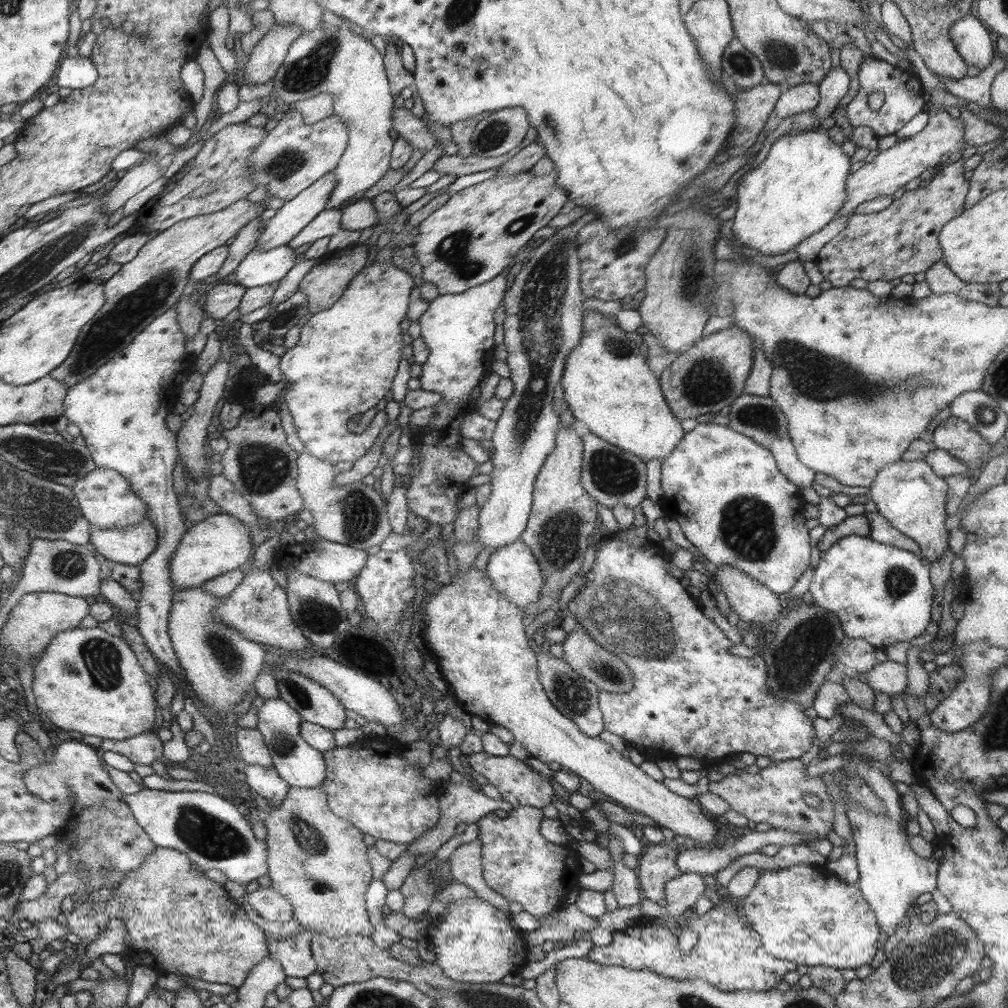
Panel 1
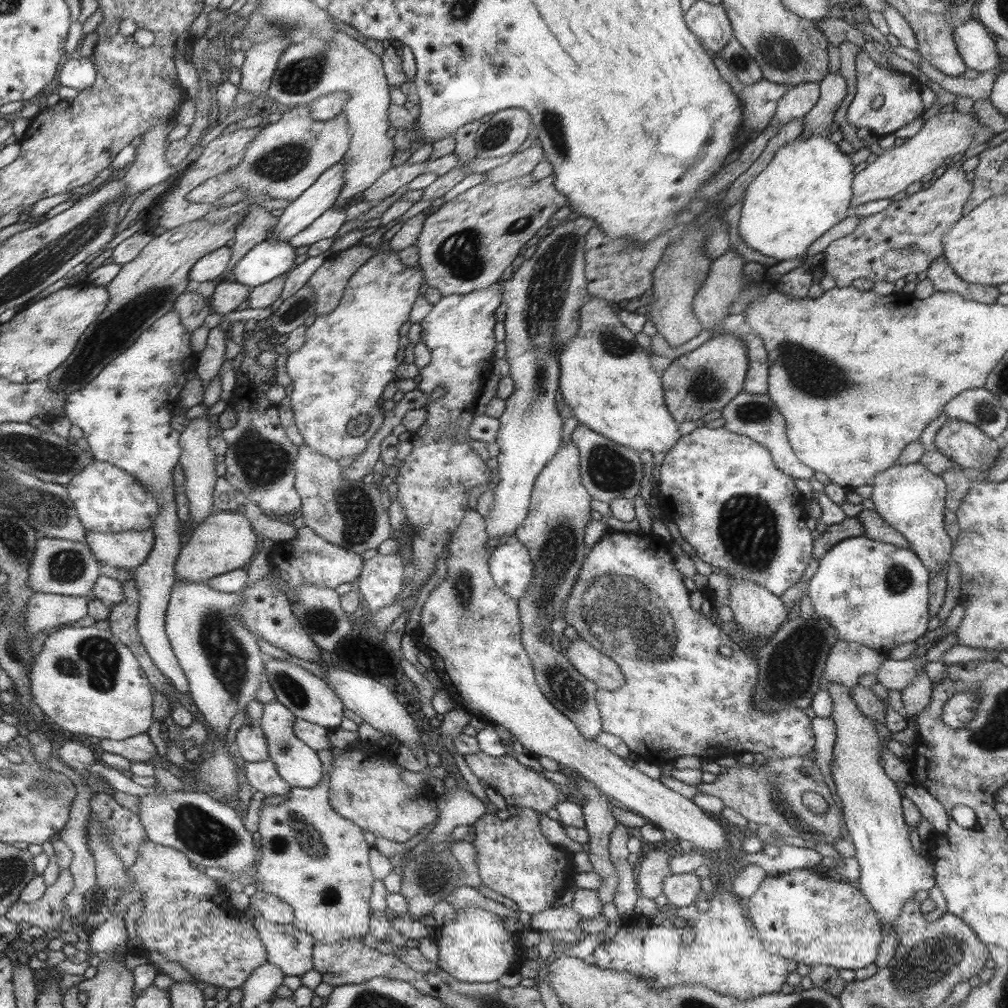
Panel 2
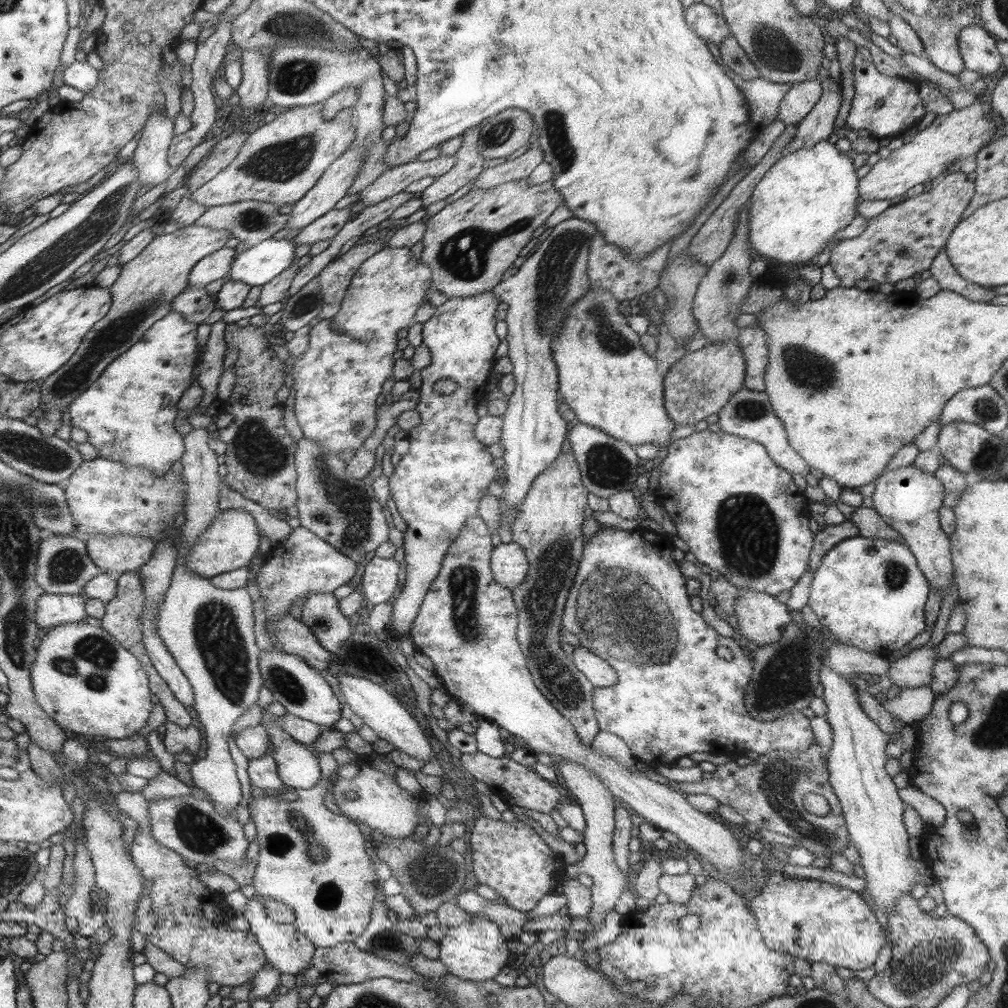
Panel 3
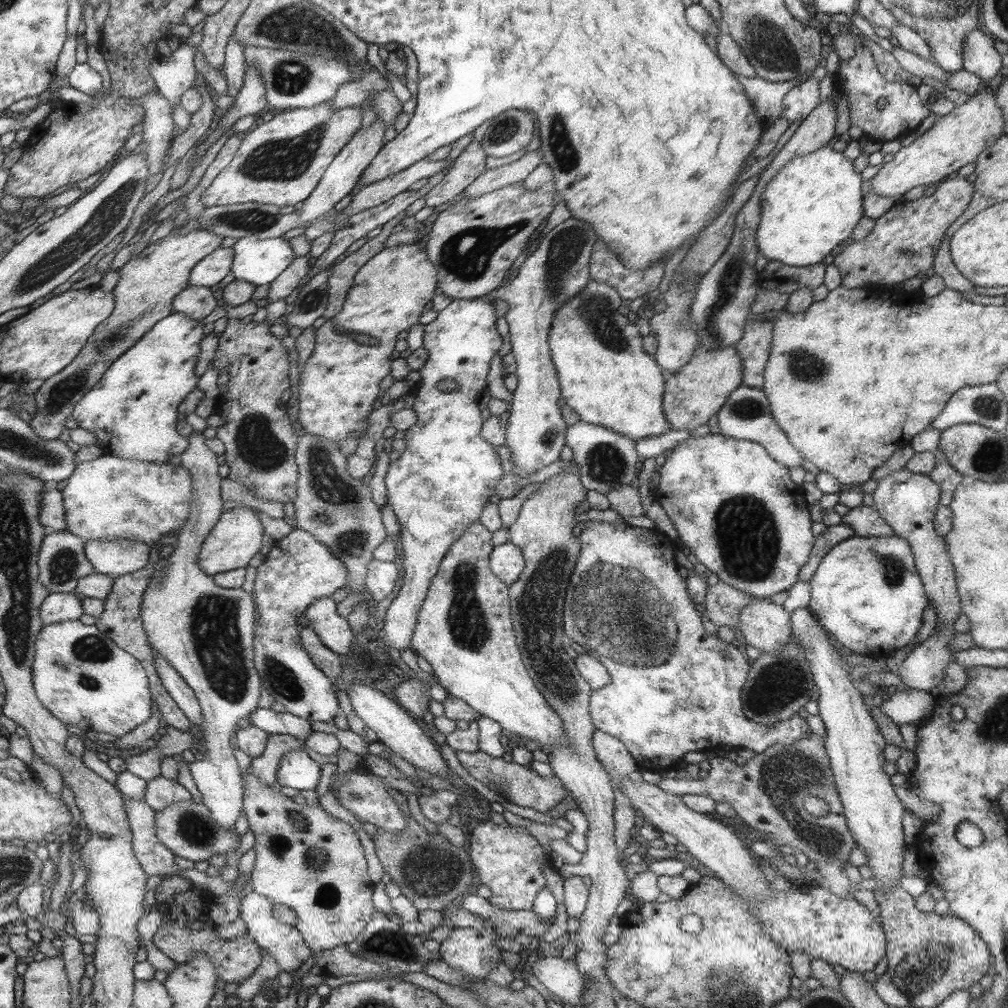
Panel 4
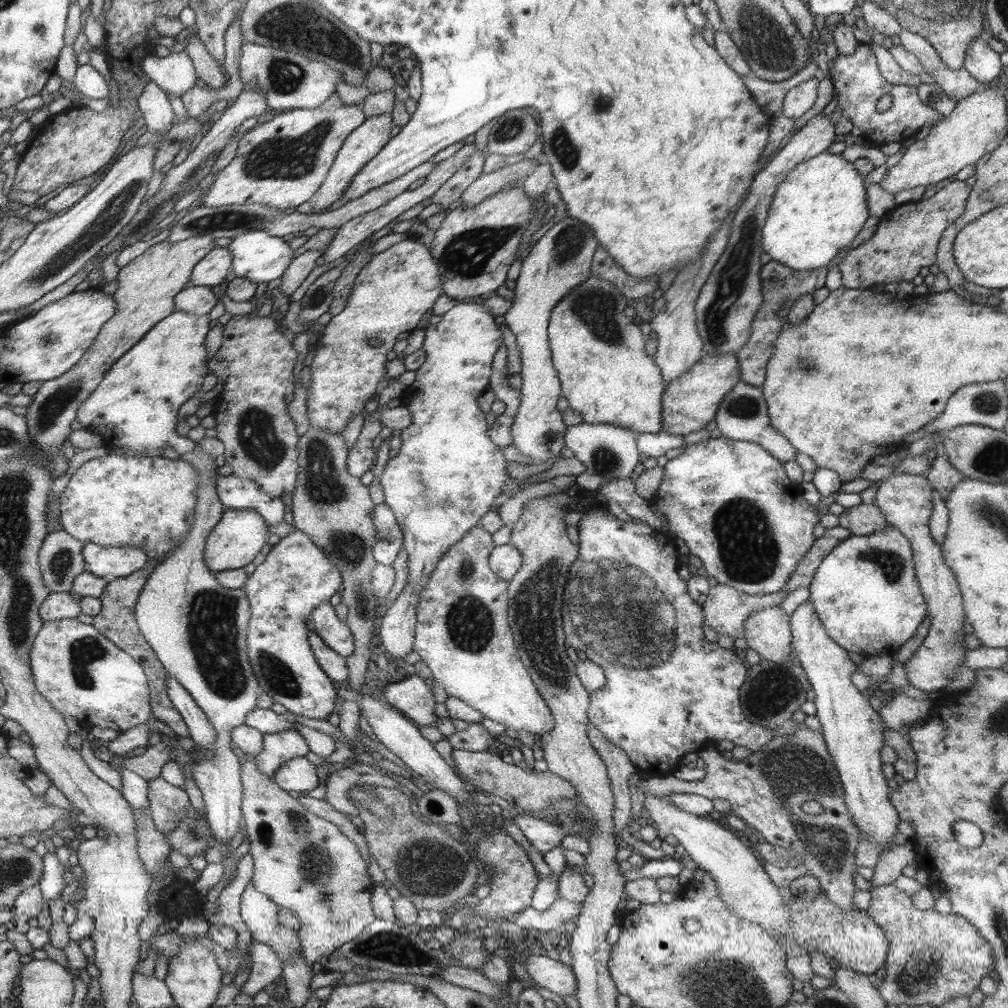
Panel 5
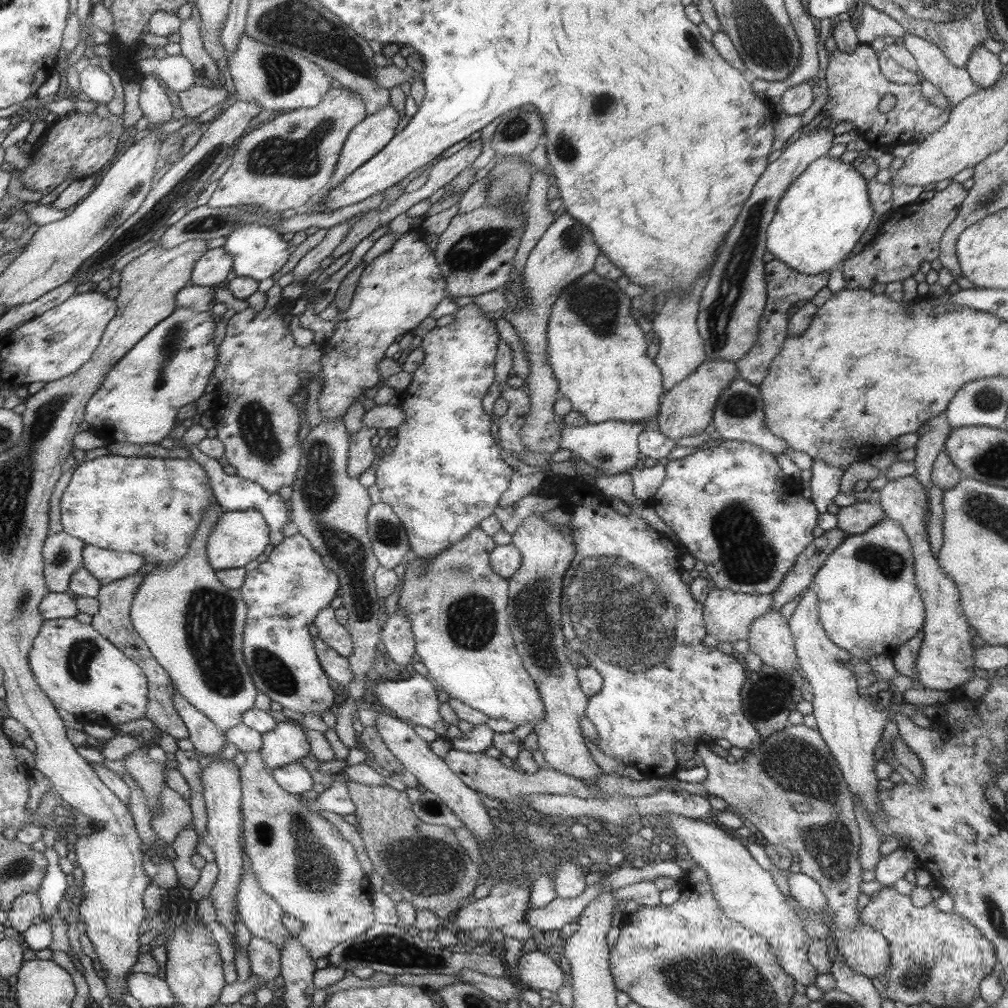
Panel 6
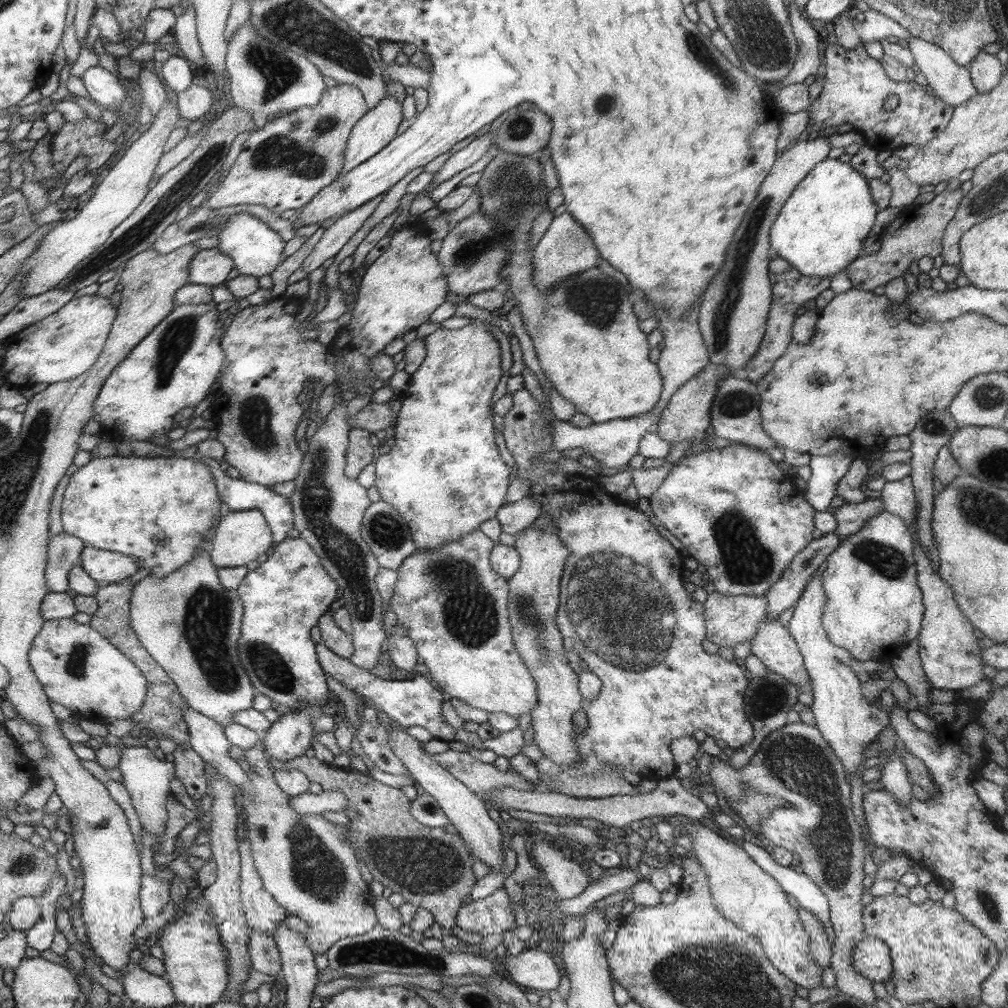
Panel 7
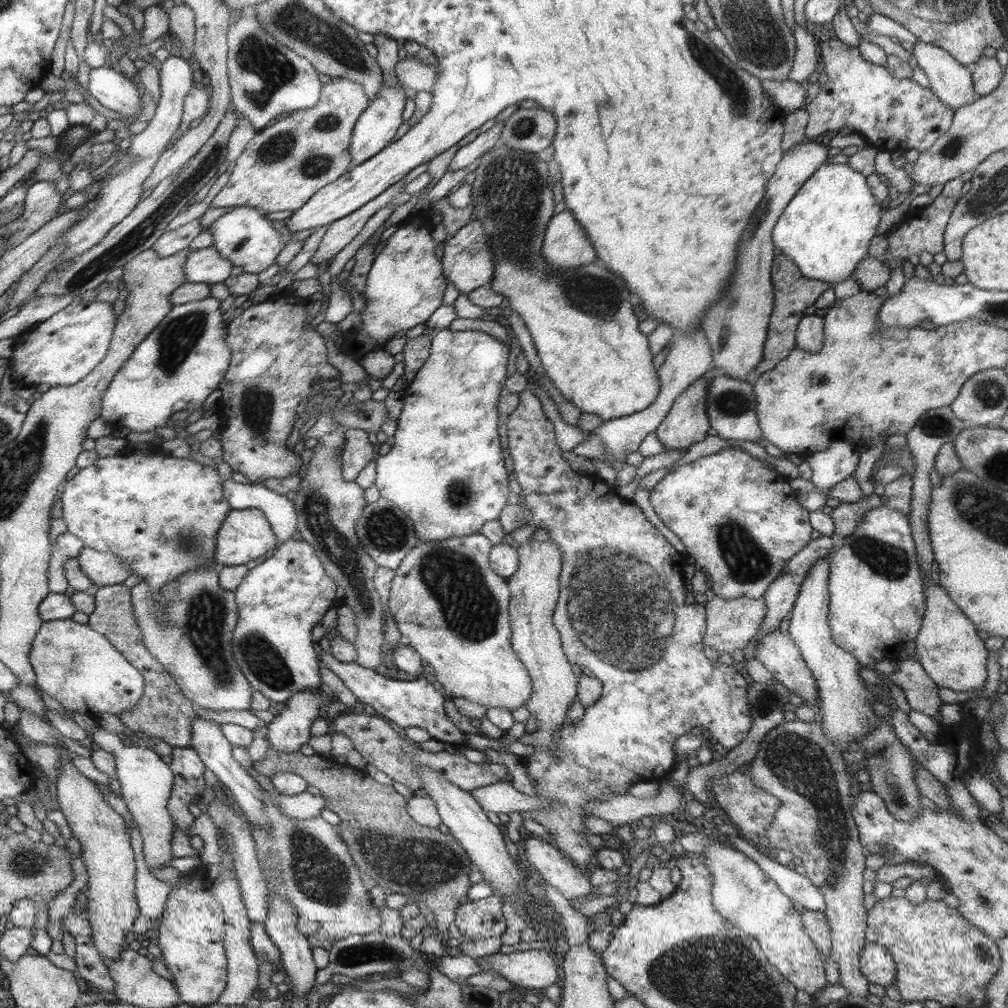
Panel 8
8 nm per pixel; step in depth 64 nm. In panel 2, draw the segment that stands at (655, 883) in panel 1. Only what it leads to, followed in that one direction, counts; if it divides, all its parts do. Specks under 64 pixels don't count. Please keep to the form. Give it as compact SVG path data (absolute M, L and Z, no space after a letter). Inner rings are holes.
M653 846L644 856L646 859L640 865L640 872L635 879L640 896L654 900L662 894L662 881L671 874L668 864L672 853L661 846Z

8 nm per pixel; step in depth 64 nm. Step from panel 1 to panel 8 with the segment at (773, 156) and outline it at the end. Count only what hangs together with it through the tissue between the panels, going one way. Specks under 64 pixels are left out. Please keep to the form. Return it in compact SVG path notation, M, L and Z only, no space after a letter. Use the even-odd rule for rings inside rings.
M826 162L803 184L794 200L784 209L783 216L775 226L774 240L776 248L791 258L804 275L810 279L823 280L833 288L838 282L844 282L846 278L853 276L855 270L865 260L870 240L877 235L878 224L880 206L874 200L871 185L866 184L866 175L862 176L860 171L847 164Z

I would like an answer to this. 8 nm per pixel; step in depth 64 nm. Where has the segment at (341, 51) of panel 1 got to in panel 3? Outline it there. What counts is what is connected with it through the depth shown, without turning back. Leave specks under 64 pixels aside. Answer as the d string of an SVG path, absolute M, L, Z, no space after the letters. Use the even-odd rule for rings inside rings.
M276 47L270 52L269 66L267 97L272 100L275 109L280 106L291 109L321 104L348 86L358 88L359 102L353 108L354 120L358 123L354 146L364 150L366 161L347 195L362 193L386 170L387 166L383 161L387 157L388 146L391 145L391 142L385 142L381 137L381 132L386 127L383 121L386 91L382 82L382 68L377 58L364 48L362 51L340 52L322 47Z

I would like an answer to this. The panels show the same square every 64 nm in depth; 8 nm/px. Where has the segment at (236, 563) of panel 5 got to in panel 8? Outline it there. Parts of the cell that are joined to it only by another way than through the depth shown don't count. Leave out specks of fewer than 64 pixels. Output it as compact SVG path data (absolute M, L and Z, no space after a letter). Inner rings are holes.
M258 508L232 509L232 513L228 514L227 521L224 522L222 530L219 532L215 564L218 567L246 565L250 560L256 560L260 556L266 555L266 552L270 552L276 544L278 544L278 540L262 510Z

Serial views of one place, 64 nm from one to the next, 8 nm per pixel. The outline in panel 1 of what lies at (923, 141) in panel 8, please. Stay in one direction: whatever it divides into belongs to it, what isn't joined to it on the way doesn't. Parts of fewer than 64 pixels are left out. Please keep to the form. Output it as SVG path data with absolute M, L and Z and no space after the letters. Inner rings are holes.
M865 56L864 62L859 67L860 92L847 109L847 117L854 128L869 126L878 138L888 136L888 134L898 132L918 112L923 111L922 84L918 82L918 78L914 76L912 71L892 66L890 63L884 62L882 57L870 58ZM874 92L883 92L886 95L885 102L878 111L872 111L868 107L868 97Z

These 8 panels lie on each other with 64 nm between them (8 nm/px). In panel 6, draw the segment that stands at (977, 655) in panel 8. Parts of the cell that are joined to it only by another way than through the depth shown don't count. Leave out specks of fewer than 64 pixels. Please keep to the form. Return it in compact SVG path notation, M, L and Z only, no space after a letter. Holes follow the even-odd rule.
M904 476L888 480L880 491L880 505L886 518L890 518L903 527L915 558L915 578L922 592L923 602L927 605L927 621L924 622L924 640L917 660L916 685L920 688L952 691L962 684L970 682L975 677L974 646L970 626L964 616L963 605L960 601L959 589L954 579L938 566L936 558L930 552L930 544L926 542L926 494L922 490L924 484L913 476Z

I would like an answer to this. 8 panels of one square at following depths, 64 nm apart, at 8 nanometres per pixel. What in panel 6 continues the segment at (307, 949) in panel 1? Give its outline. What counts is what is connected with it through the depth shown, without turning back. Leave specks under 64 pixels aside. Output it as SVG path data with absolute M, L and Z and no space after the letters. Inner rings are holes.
M243 857L243 861L243 873L237 894L237 912L252 935L266 938L277 944L281 950L285 940L292 937L282 925L285 911L261 889L249 857Z

